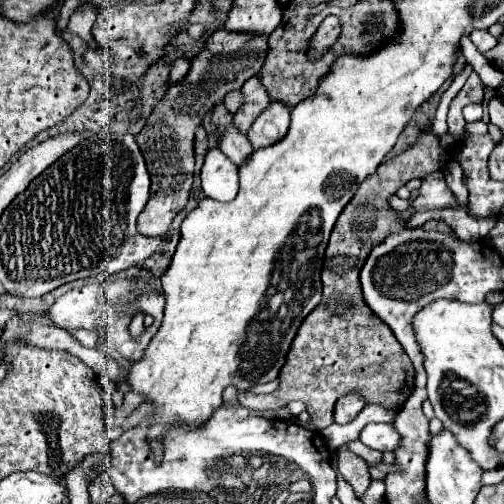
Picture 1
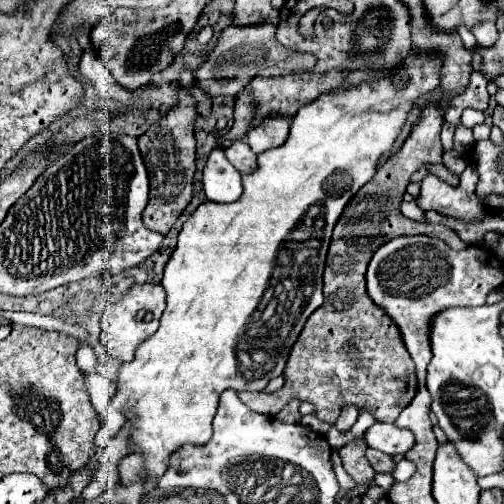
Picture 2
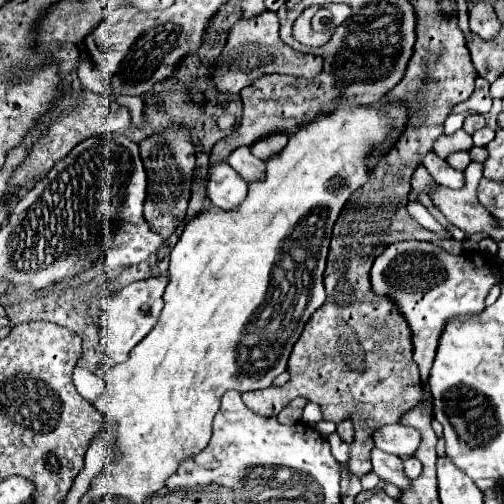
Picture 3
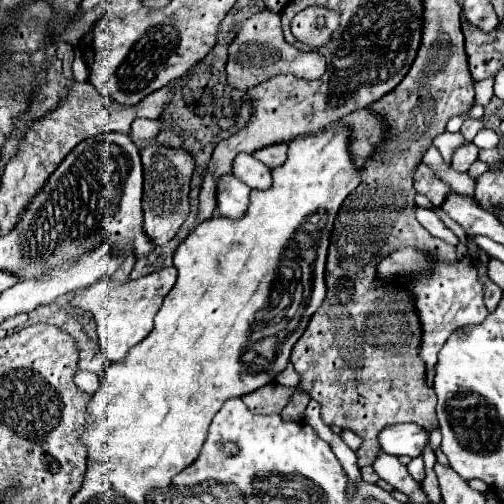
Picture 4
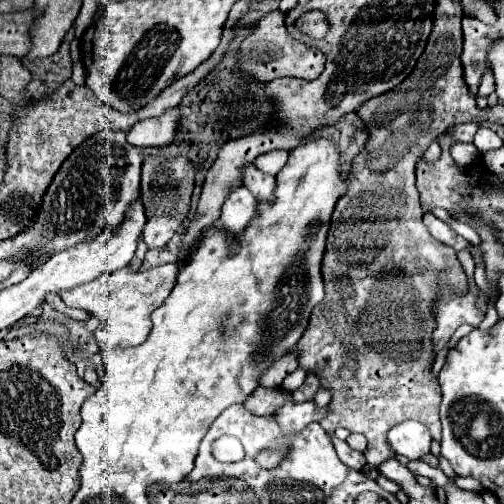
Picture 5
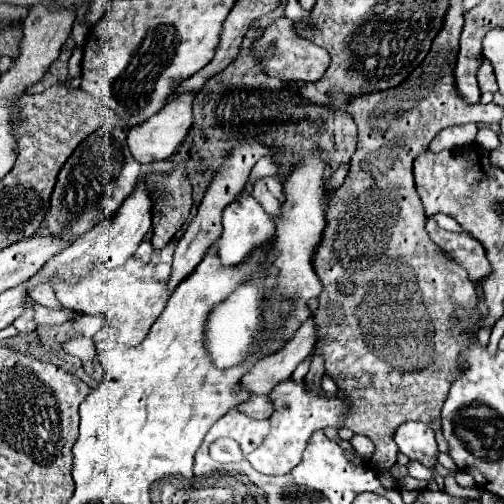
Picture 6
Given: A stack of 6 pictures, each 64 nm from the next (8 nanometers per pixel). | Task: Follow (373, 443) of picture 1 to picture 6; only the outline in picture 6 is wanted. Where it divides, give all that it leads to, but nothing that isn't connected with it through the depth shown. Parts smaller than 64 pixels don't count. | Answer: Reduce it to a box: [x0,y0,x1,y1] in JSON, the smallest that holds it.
[396,422,444,491]

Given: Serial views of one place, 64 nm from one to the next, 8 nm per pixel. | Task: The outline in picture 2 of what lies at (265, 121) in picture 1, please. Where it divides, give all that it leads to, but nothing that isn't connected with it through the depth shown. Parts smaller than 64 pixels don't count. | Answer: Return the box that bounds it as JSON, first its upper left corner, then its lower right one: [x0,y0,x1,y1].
[248,116,290,154]

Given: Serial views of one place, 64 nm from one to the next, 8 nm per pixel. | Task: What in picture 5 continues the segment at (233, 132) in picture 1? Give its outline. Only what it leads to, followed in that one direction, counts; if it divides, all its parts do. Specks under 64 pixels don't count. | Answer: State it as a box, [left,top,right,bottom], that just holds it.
[244,164,276,202]

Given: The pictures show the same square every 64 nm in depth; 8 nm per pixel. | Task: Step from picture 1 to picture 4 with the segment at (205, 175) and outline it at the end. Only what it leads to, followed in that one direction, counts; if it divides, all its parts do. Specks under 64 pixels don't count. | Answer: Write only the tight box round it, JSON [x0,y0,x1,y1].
[216,174,250,218]

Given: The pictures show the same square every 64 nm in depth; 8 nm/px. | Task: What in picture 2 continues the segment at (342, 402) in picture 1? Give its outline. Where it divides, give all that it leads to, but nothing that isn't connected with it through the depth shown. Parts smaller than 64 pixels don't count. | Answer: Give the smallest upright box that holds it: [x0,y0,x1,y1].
[334,406,358,432]

